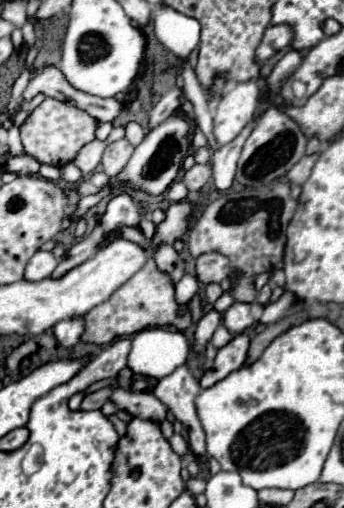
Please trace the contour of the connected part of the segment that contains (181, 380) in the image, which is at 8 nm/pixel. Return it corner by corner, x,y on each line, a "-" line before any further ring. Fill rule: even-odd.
178,367
172,375
158,381
158,385
152,391
174,415
176,419
186,427
188,431
188,443
190,449
206,461
206,443
204,443
204,431
200,427
194,399
200,393
198,379
190,373
190,369

